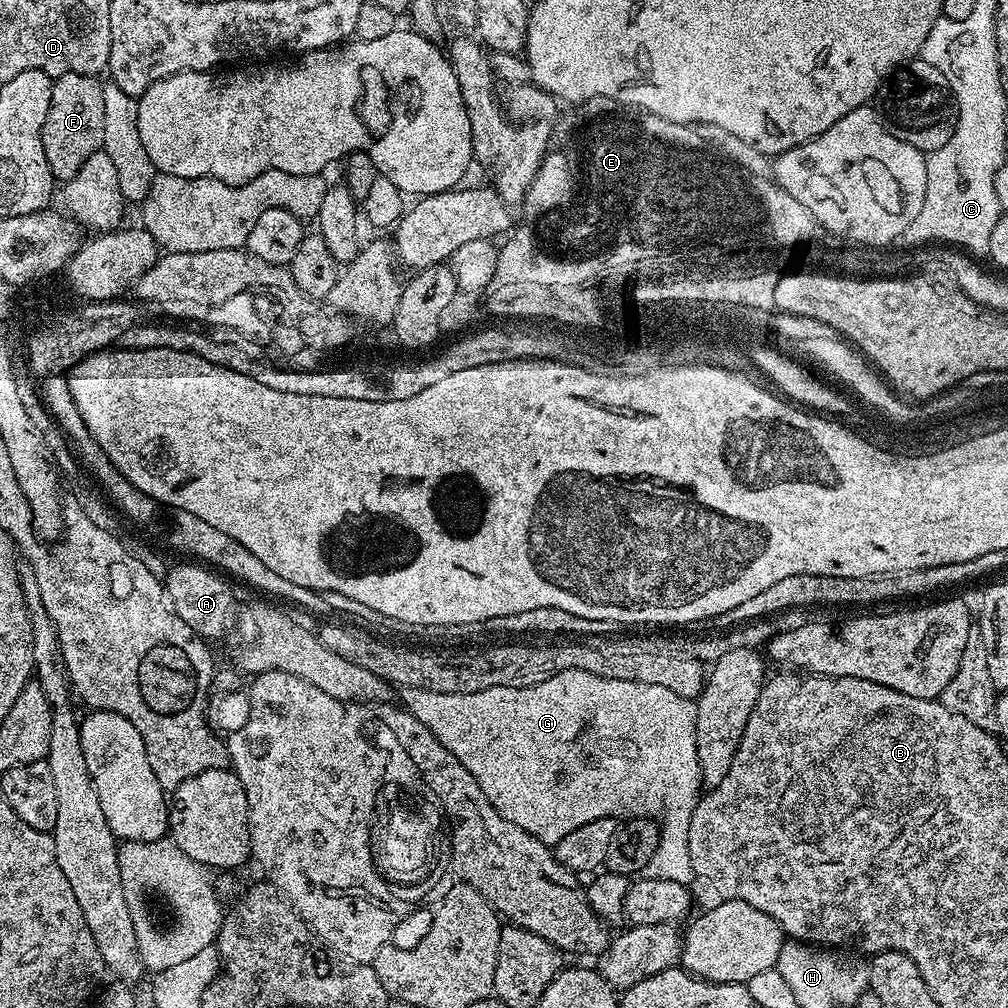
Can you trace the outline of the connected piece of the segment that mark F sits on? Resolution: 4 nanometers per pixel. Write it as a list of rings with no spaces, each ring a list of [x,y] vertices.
[[[67,72],[61,76],[55,77],[52,81],[52,93],[50,94],[50,110],[46,110],[46,122],[42,126],[42,146],[46,150],[46,162],[50,162],[50,170],[53,177],[57,181],[67,182],[74,178],[76,174],[82,169],[82,164],[86,162],[88,158],[96,151],[103,149],[104,146],[104,123],[106,122],[106,114],[102,107],[102,90],[104,84],[99,81],[96,76],[87,76],[86,74],[74,74],[73,72]]]

